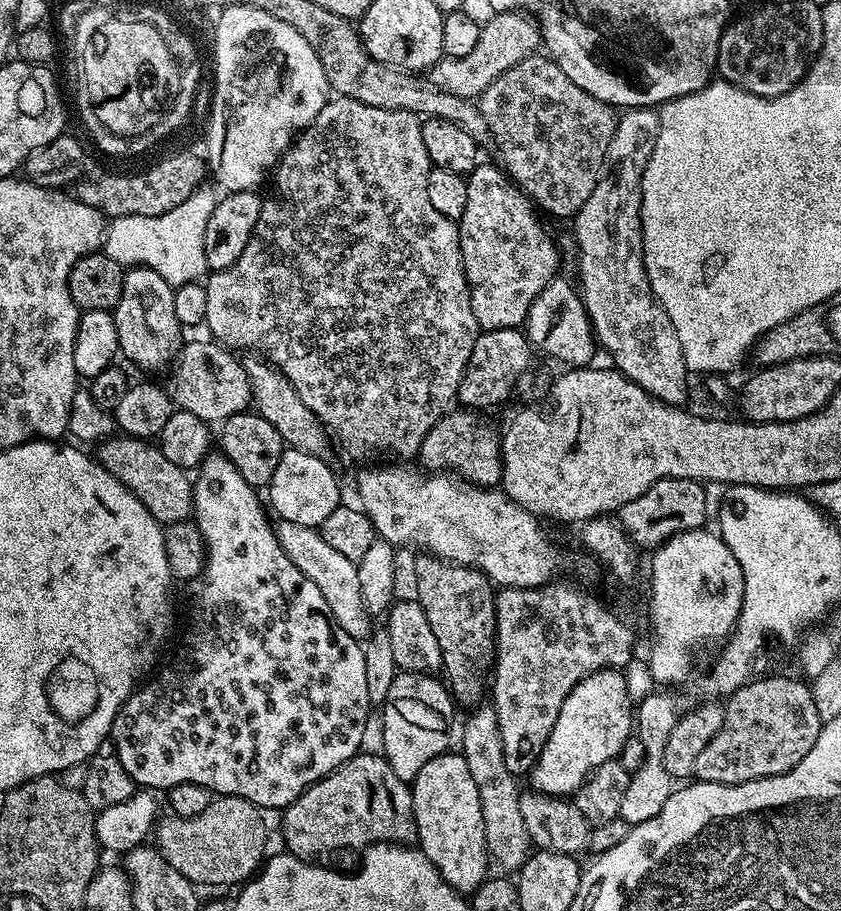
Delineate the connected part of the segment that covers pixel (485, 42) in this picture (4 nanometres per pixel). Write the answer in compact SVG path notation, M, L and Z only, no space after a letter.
M513 10L497 12L489 17L488 21L485 19L481 23L478 42L474 50L470 50L470 54L462 58L445 56L435 66L428 69L426 79L434 86L438 86L438 90L446 90L446 94L454 94L458 98L475 101L484 93L486 86L494 82L494 78L510 70L510 66L533 55L541 47L540 21L535 15L524 10Z

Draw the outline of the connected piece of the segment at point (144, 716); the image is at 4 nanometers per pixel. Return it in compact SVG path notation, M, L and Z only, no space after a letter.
M209 454L205 457L204 463L198 469L198 475L195 477L192 486L192 510L194 513L194 523L200 527L200 532L204 536L206 559L204 561L204 571L199 579L195 581L194 587L196 589L192 592L193 598L196 599L192 604L192 625L189 626L188 633L184 636L184 645L180 648L180 657L176 660L176 668L170 669L169 672L157 671L151 677L151 679L153 678L152 681L149 679L147 682L141 683L120 707L112 723L110 744L116 747L113 748L114 754L120 759L122 766L126 766L126 774L130 774L130 778L141 789L157 790L156 788L161 788L161 790L167 790L178 786L182 782L198 782L198 786L206 786L213 794L219 794L221 796L241 796L249 800L251 804L255 804L261 810L267 810L267 808L283 810L288 805L293 804L310 785L317 784L322 777L329 776L336 768L340 768L361 751L360 743L364 740L364 727L368 724L368 710L370 710L370 703L366 692L366 662L363 660L364 650L361 641L350 638L350 634L346 634L346 630L342 630L342 626L338 626L338 622L332 617L330 606L326 606L326 598L322 598L322 590L318 590L318 586L314 586L314 582L310 582L310 578L306 578L306 574L302 574L302 570L298 570L298 566L294 566L294 562L290 562L290 558L286 558L286 550L282 550L282 546L278 542L273 521L268 521L269 513L266 511L266 508L266 513L264 513L264 508L260 505L259 498L256 497L259 496L257 489L252 488L250 482L246 482L246 478L242 478L242 474L238 474L238 470L234 470L232 463L222 454Z

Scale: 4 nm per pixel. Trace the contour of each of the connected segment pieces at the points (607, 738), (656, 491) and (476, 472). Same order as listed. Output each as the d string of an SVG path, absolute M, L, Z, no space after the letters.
M603 668L589 676L570 690L558 722L550 730L546 746L530 773L531 787L547 796L571 797L592 775L592 771L607 760L619 757L622 746L634 732L634 700L628 693L628 680L623 671Z
M666 478L654 482L646 494L630 498L618 513L620 525L637 549L655 550L672 536L683 532L694 532L705 527L708 520L708 496L705 485L698 480L686 478Z
M463 406L445 412L438 422L434 422L434 426L430 426L430 434L422 438L422 446L416 457L419 465L428 472L459 472L465 480L489 490L497 487L503 481L502 432L484 416L487 415Z

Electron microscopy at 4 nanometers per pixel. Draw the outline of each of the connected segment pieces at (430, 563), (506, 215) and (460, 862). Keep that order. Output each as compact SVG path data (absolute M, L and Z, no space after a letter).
M420 554L416 560L414 599L426 610L430 630L438 638L444 659L442 672L453 701L461 709L475 709L486 696L486 676L484 680L480 672L493 667L496 655L496 593L488 575L479 568L453 564L431 554Z
M480 162L466 179L466 210L458 227L474 318L485 332L520 328L534 298L557 275L560 256L556 244L536 217L533 201L516 187L503 167Z
M449 750L430 758L410 782L412 813L416 819L418 847L455 892L471 894L489 879L488 843L482 822L482 802L470 766L462 754Z

